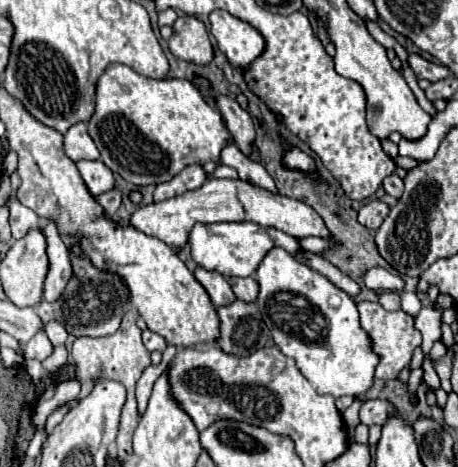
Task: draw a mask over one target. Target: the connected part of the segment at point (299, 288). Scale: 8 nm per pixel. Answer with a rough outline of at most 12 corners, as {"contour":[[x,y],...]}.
{"contour":[[285,249],[255,279],[275,345],[319,395],[361,397],[379,355],[355,301]]}

